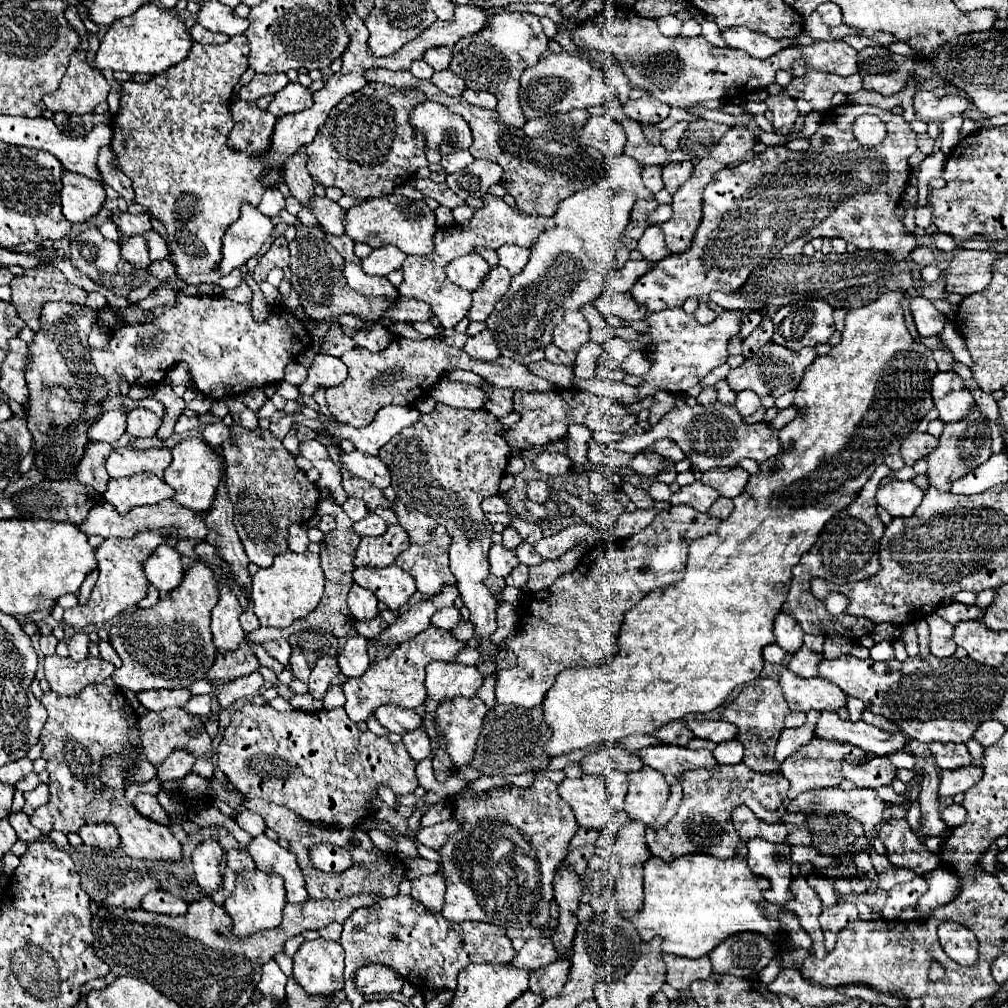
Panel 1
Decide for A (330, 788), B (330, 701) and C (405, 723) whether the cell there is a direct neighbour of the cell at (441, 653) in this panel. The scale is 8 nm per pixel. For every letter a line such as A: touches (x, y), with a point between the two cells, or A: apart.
A: touches (348, 716)
B: touches (344, 695)
C: touches (393, 704)

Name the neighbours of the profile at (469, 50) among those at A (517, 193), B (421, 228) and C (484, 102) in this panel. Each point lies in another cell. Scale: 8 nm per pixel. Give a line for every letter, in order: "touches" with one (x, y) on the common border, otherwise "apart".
A: touches (503, 124)
B: apart
C: touches (488, 92)

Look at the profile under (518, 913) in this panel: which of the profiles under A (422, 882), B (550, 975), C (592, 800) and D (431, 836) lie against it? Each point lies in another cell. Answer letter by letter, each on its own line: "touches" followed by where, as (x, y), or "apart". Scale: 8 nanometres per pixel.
A: touches (445, 891)
B: apart
C: touches (567, 803)
D: touches (453, 832)

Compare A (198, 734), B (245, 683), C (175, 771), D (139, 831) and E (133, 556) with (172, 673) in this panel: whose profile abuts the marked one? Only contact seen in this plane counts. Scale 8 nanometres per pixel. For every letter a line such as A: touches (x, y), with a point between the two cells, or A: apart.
A: apart
B: apart
C: apart
D: touches (116, 685)
E: touches (121, 612)

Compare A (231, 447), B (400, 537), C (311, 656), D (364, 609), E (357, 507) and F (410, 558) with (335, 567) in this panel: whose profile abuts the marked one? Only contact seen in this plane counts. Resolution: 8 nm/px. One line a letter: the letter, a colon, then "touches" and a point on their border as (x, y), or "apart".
A: touches (318, 502)
B: touches (356, 551)
C: touches (315, 629)
D: touches (348, 605)
E: touches (346, 513)
F: apart

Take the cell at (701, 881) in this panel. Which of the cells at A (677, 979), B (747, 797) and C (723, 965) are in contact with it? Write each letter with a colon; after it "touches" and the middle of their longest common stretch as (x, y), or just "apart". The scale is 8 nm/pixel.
A: touches (685, 956)
B: touches (696, 853)
C: touches (741, 932)

